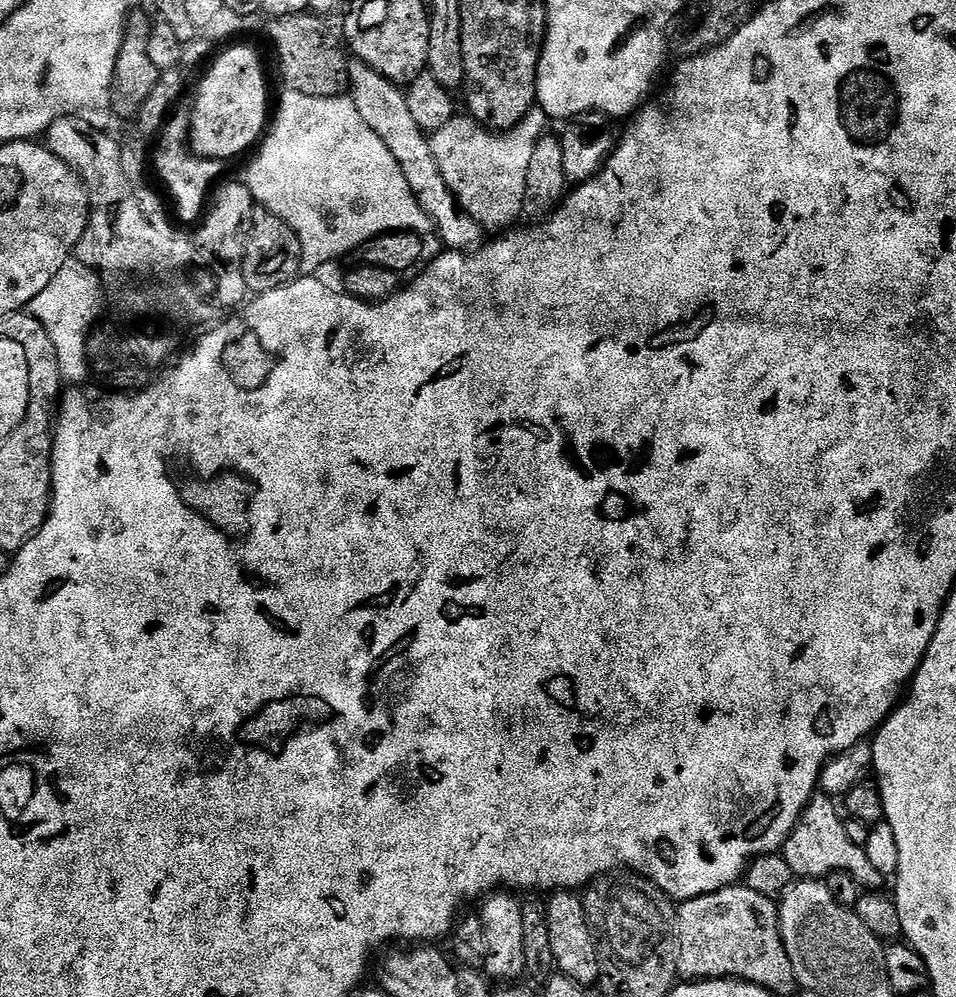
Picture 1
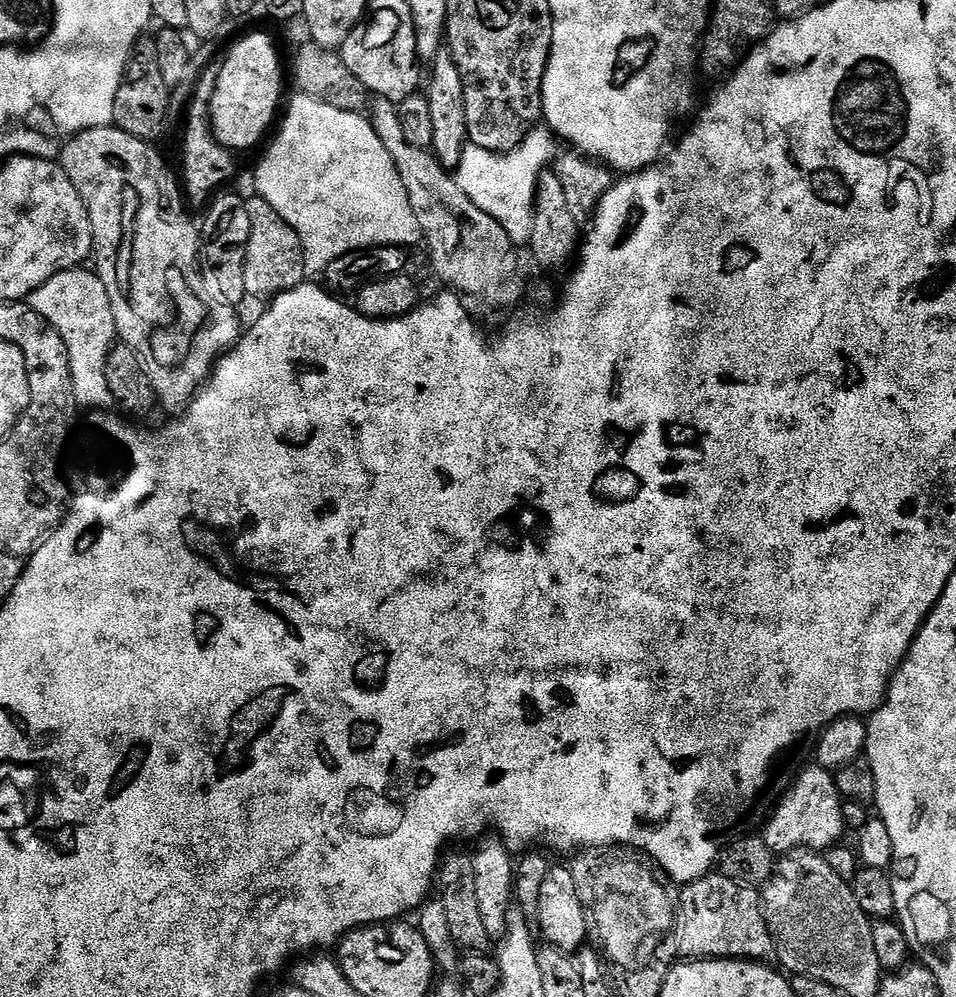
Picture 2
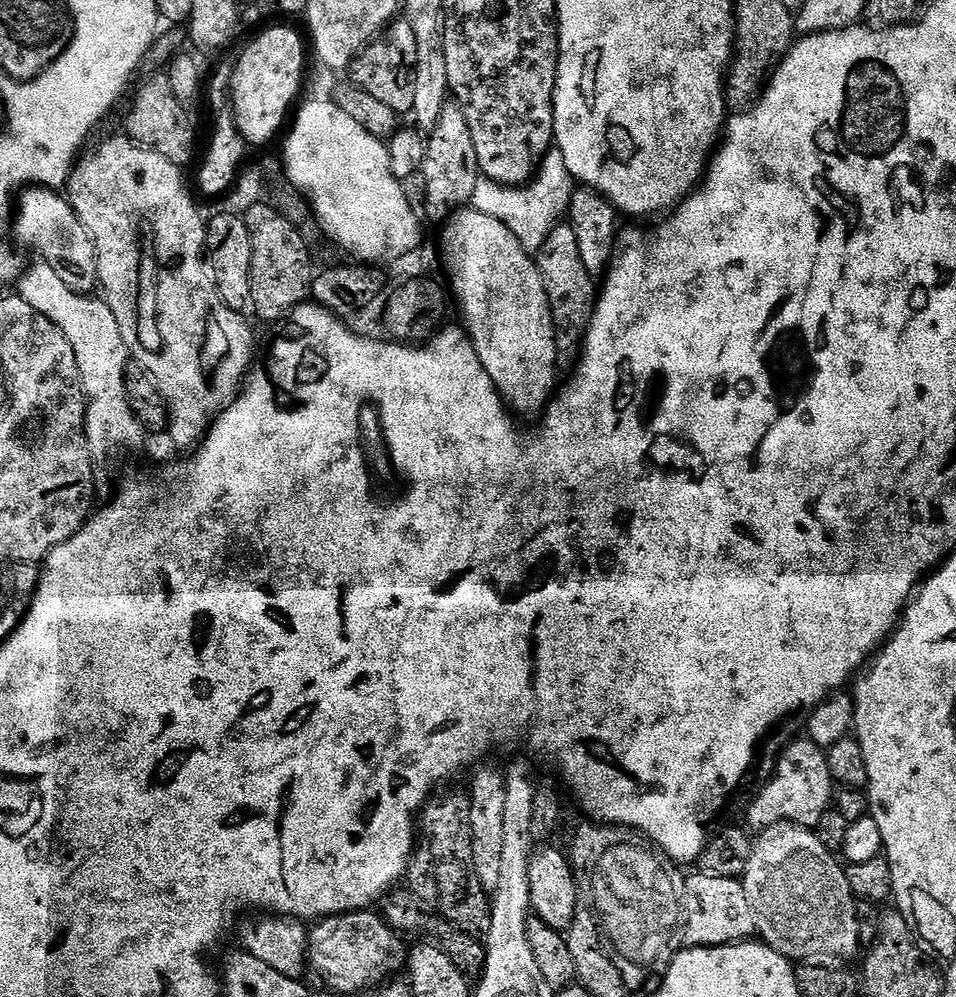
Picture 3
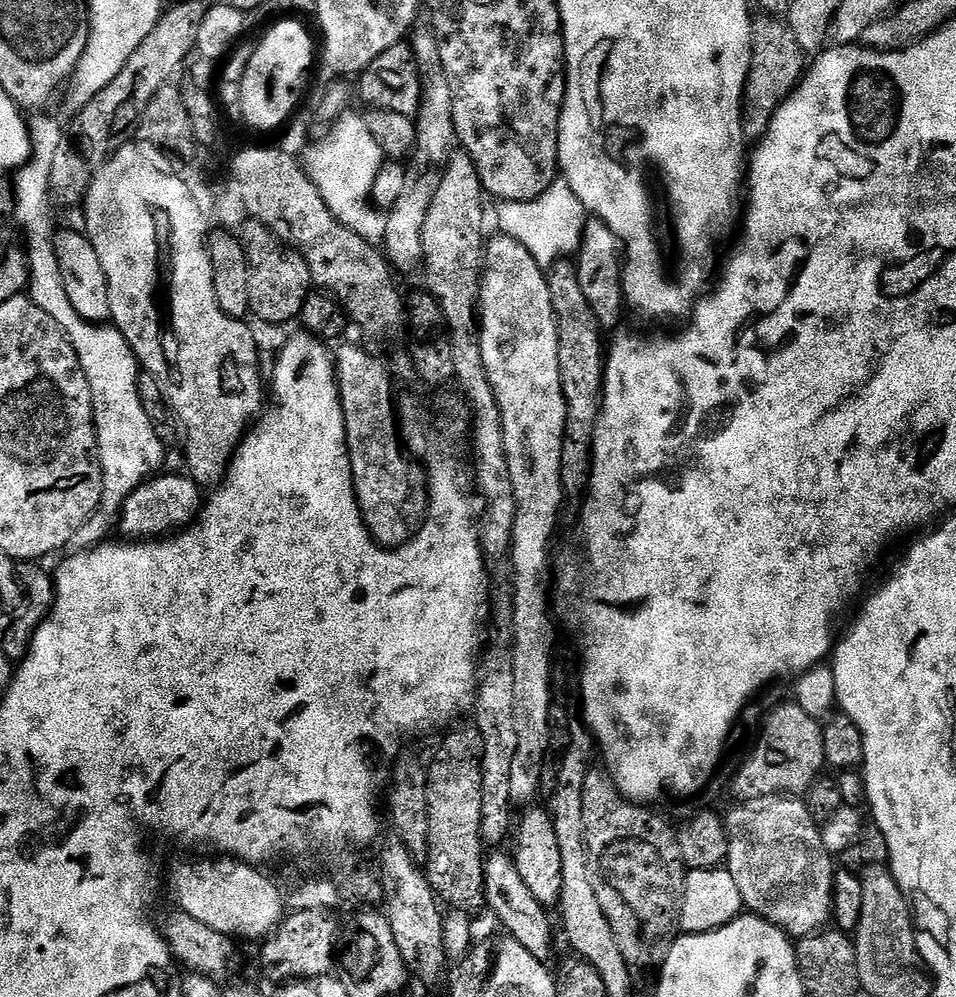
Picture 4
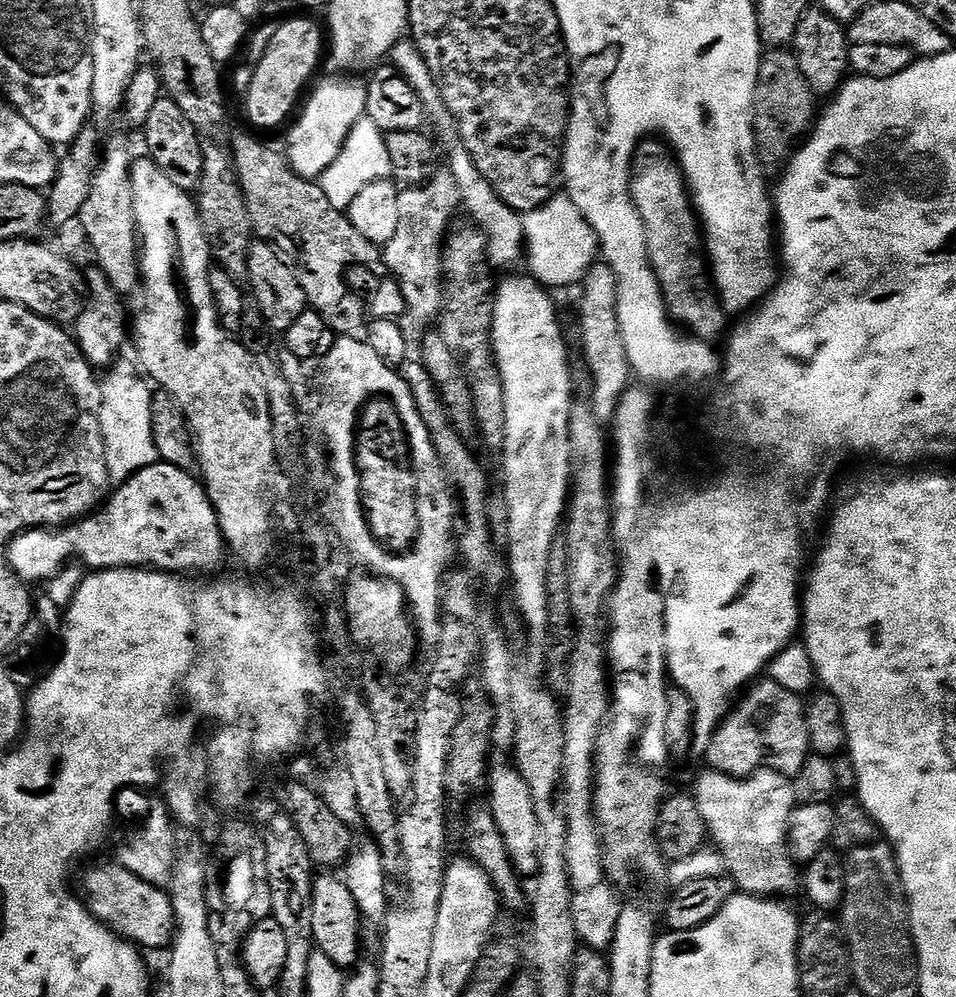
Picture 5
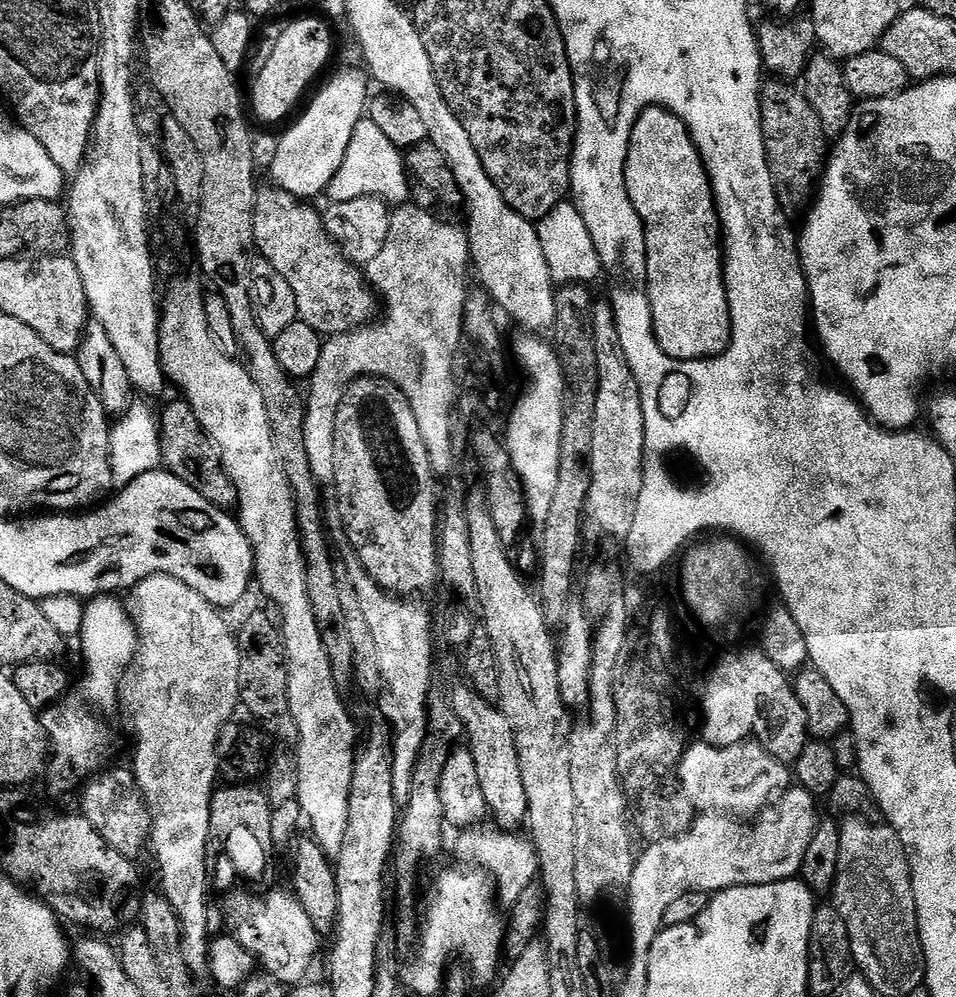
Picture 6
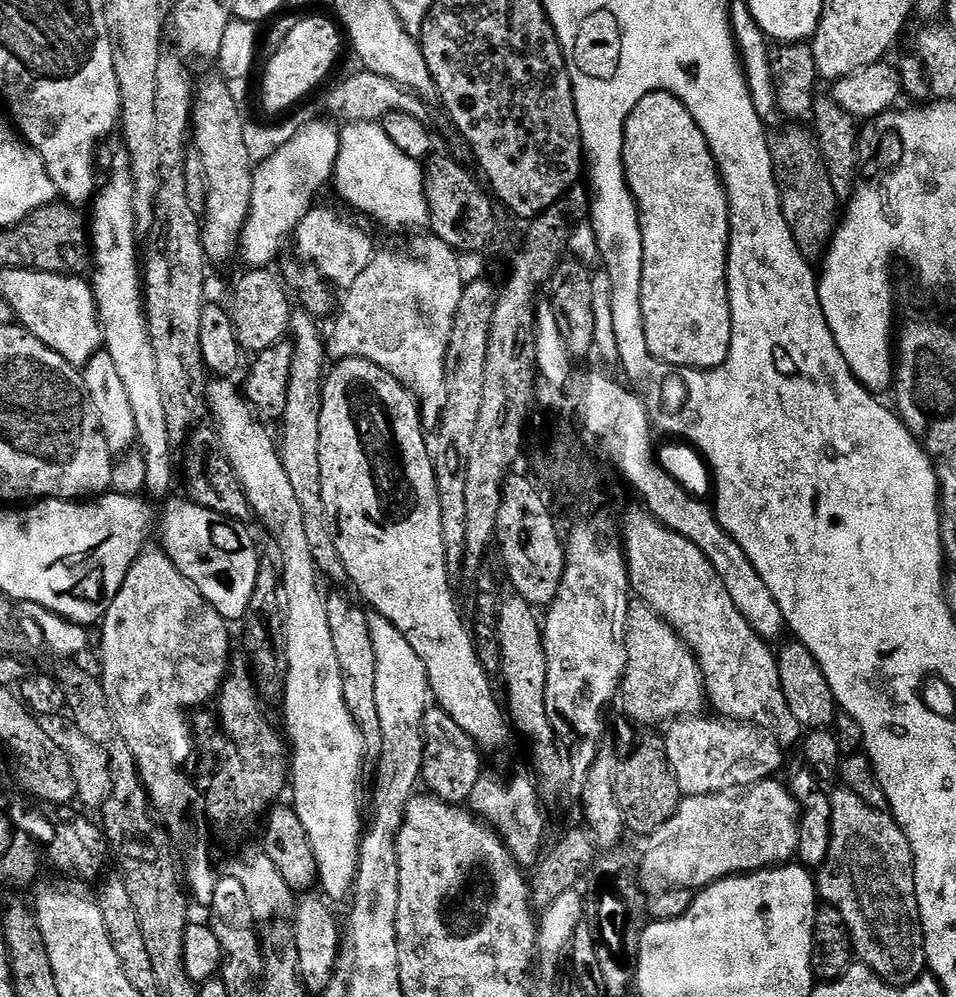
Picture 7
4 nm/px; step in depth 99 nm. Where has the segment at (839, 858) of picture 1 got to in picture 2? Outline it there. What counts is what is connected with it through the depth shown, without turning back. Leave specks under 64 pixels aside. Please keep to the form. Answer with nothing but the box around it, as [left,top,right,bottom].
[762,767,846,854]

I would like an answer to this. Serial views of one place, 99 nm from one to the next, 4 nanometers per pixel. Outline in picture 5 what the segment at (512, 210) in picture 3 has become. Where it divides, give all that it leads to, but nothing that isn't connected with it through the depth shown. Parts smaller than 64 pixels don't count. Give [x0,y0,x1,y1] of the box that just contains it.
[522,194,598,290]

